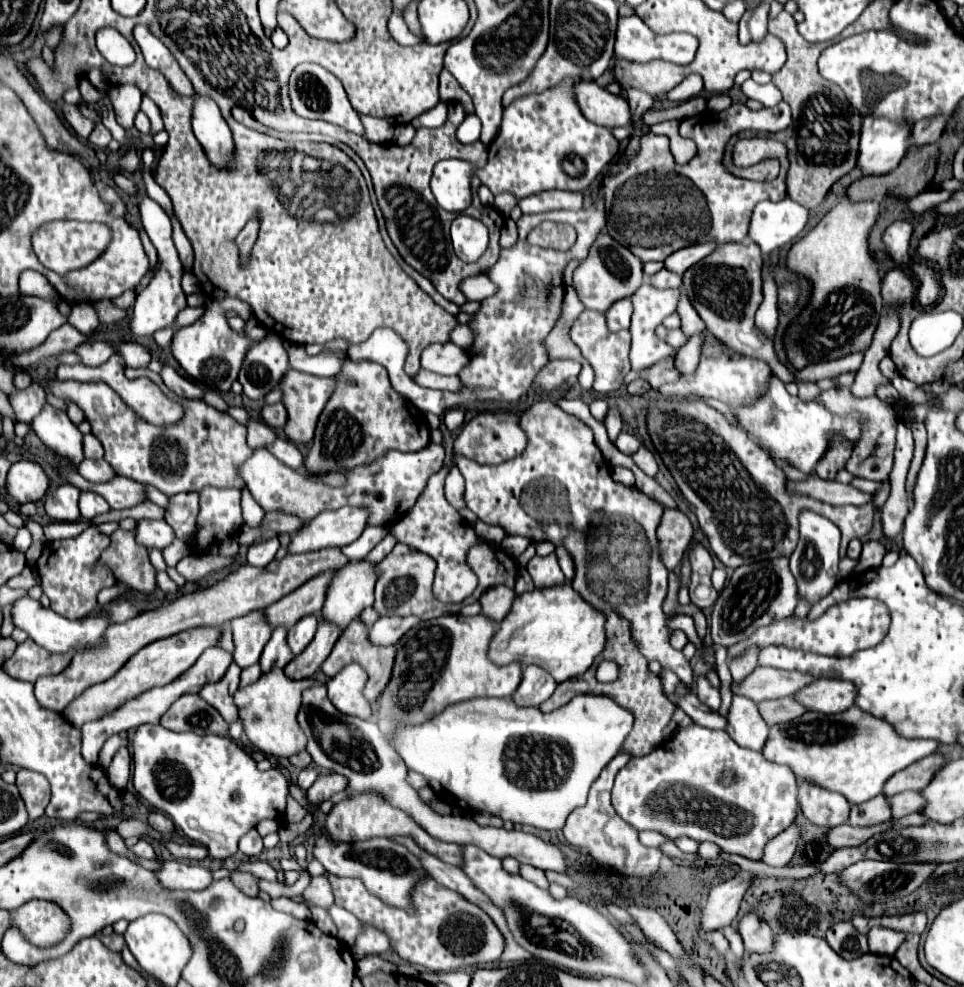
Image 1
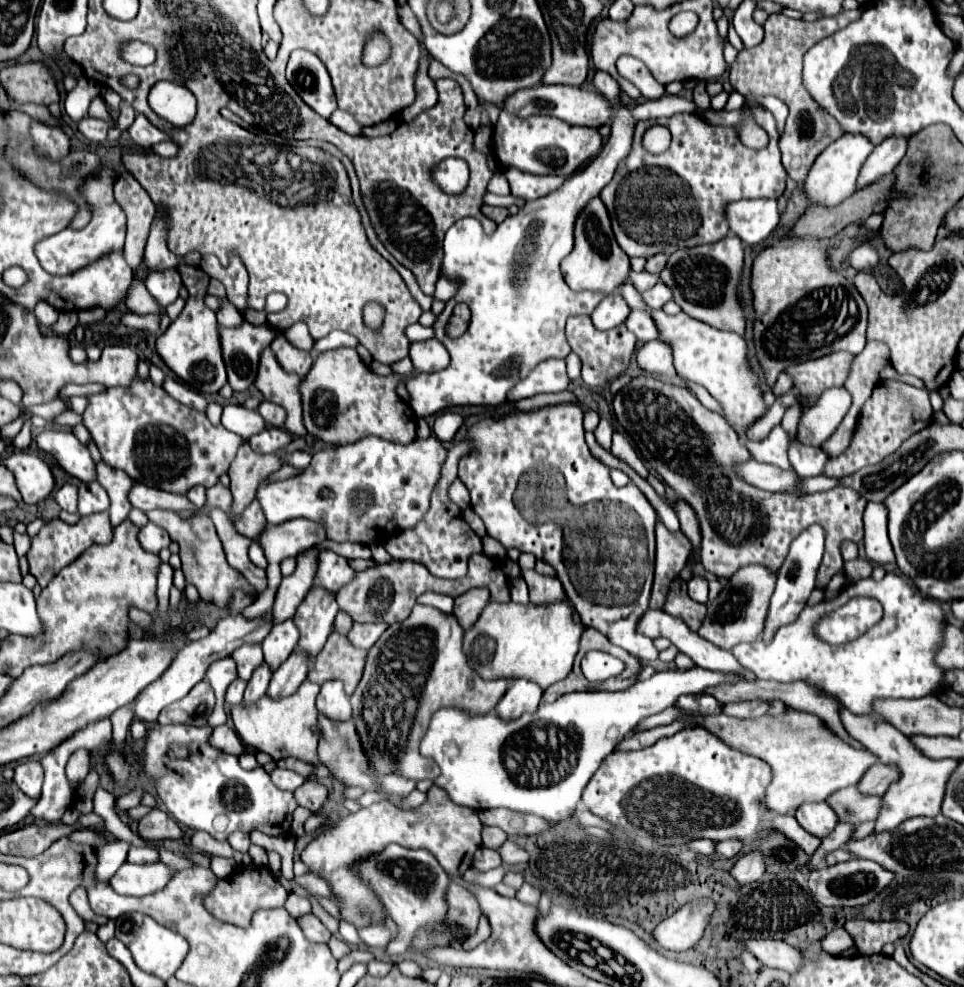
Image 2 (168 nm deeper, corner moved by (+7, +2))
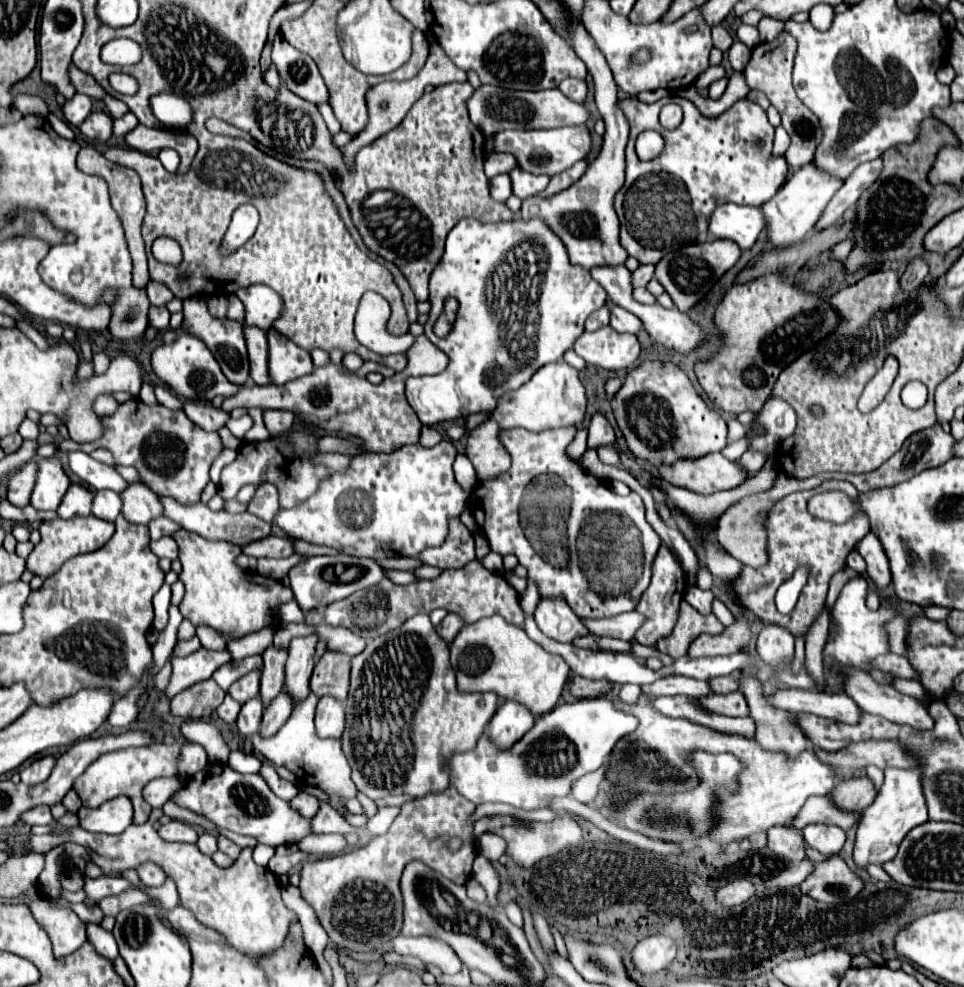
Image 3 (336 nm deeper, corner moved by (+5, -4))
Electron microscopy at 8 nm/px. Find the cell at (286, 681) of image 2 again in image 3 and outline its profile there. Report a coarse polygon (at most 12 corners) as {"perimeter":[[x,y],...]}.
{"perimeter":[[283,690],[265,708],[259,734],[277,734],[293,710],[291,696]]}

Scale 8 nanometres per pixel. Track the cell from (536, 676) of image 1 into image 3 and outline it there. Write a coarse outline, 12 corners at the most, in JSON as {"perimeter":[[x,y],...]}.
{"perimeter":[[503,702],[487,726],[499,750],[535,724],[519,702]]}

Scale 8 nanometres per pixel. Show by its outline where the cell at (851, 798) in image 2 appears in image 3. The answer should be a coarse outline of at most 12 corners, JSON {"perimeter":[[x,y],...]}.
{"perimeter":[[811,796],[791,826],[835,824],[843,830],[859,814],[841,812],[827,796]]}

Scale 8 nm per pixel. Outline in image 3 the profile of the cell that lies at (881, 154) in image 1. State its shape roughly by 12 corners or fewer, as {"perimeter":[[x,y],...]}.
{"perimeter":[[805,164],[761,206],[767,242],[805,238],[843,182]]}

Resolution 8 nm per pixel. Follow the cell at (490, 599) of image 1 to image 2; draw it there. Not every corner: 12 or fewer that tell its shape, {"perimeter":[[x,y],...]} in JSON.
{"perimeter":[[473,588],[455,598],[453,614],[465,630],[489,604],[487,588]]}

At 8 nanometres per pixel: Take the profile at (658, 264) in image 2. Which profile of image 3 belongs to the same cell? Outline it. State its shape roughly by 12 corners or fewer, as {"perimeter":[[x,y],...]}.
{"perimeter":[[651,264],[639,266],[631,274],[633,288],[645,286],[653,278]]}

